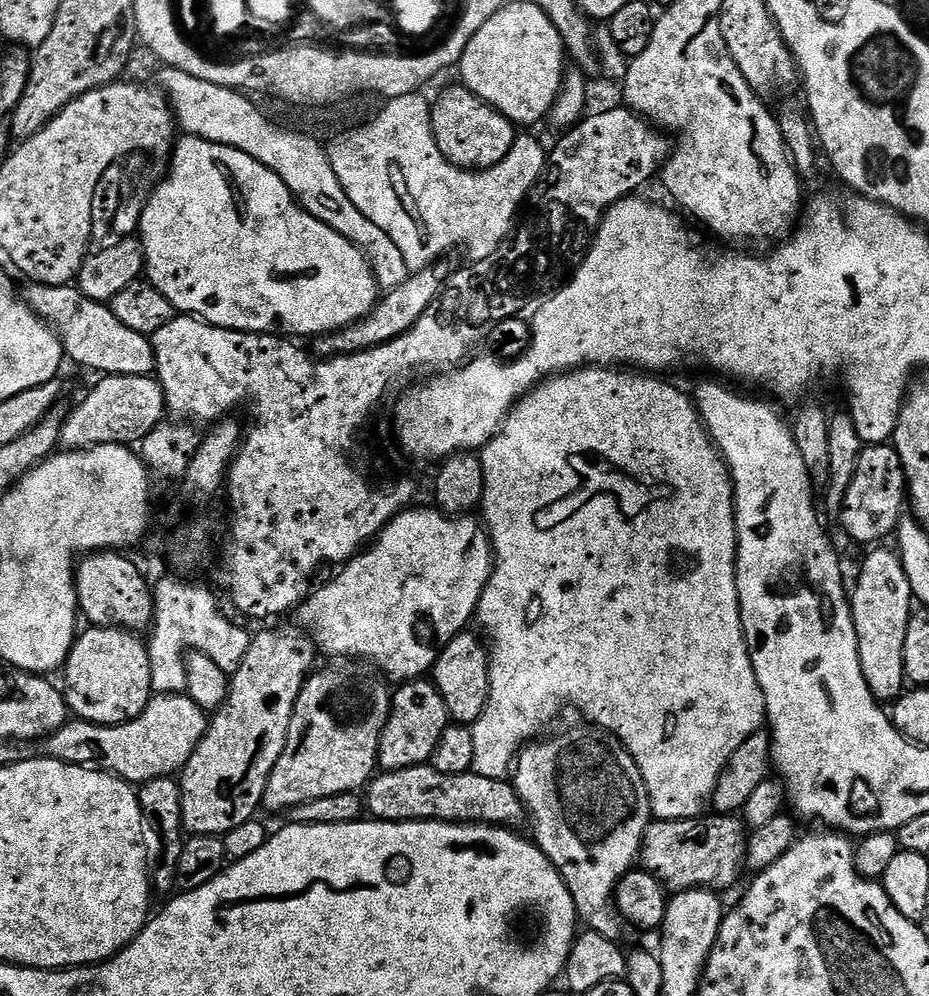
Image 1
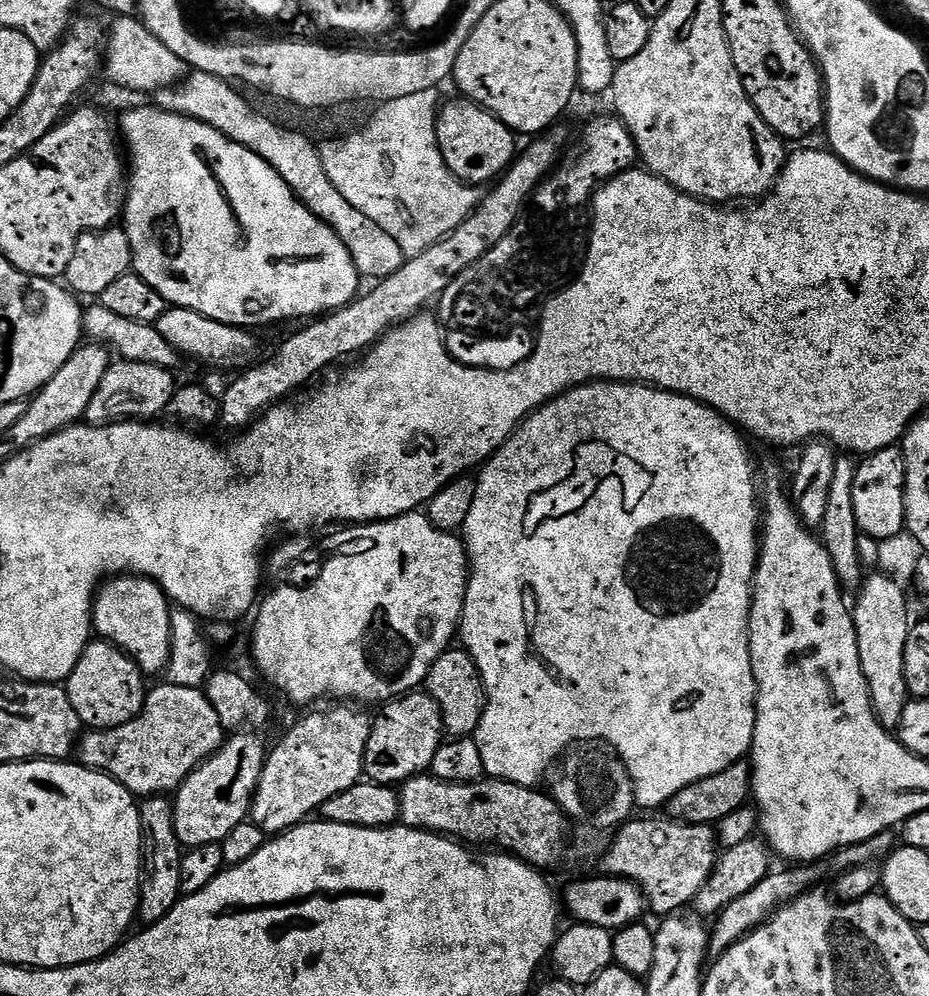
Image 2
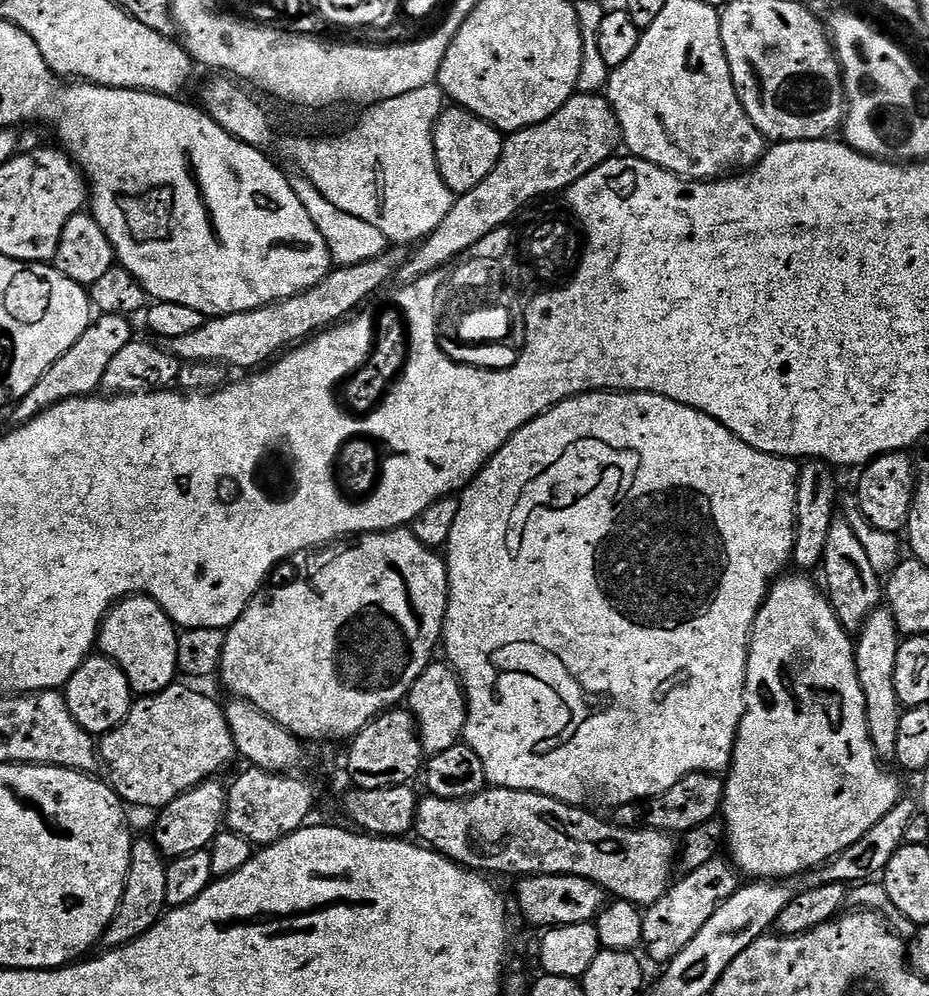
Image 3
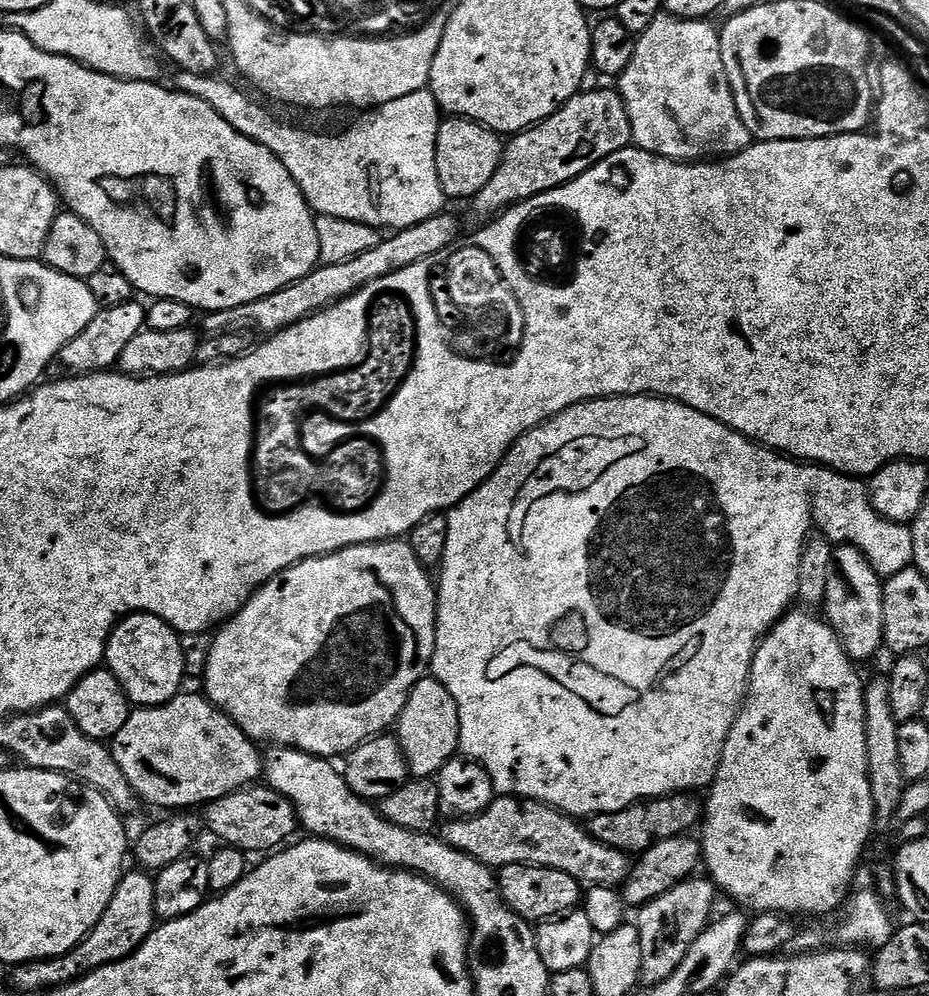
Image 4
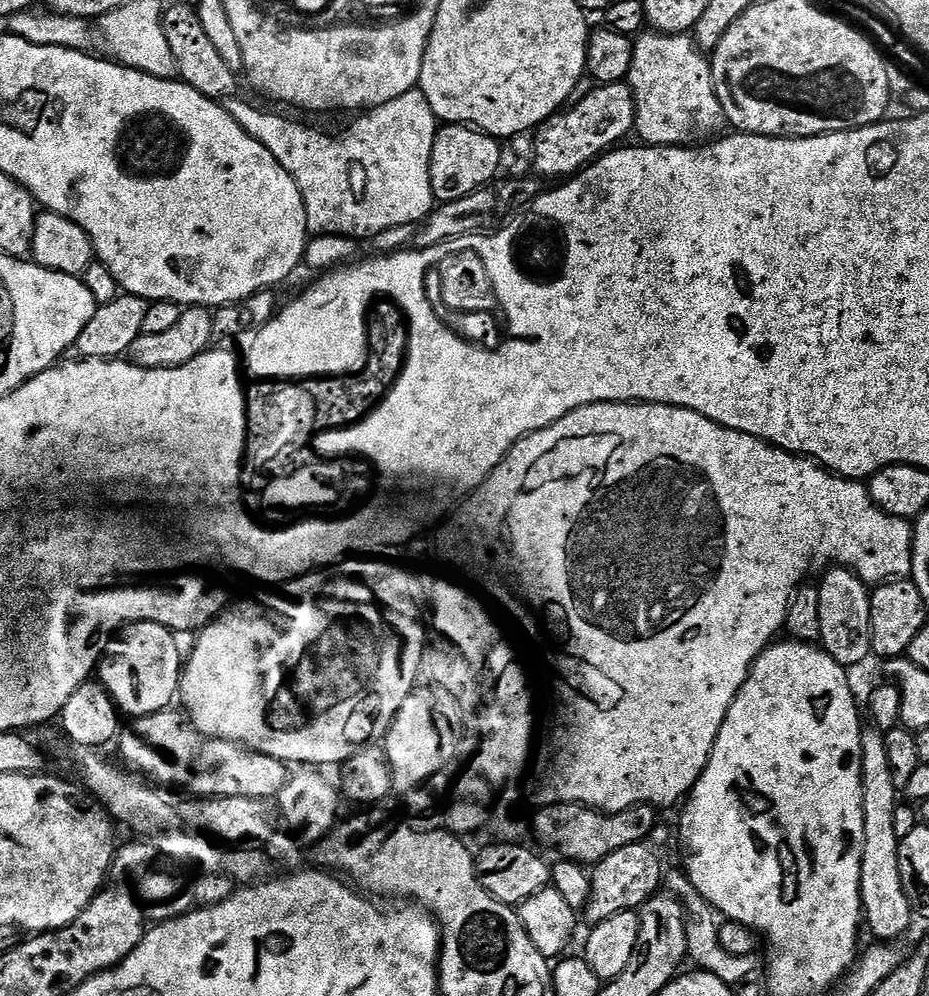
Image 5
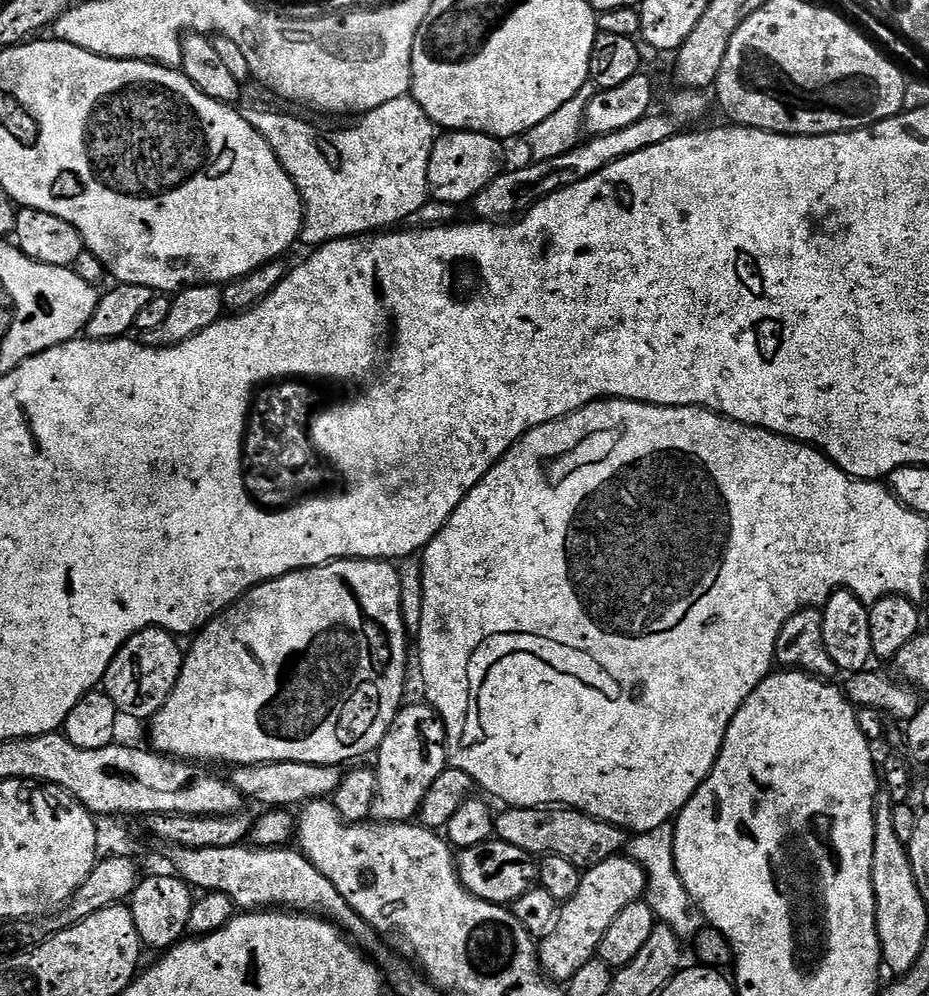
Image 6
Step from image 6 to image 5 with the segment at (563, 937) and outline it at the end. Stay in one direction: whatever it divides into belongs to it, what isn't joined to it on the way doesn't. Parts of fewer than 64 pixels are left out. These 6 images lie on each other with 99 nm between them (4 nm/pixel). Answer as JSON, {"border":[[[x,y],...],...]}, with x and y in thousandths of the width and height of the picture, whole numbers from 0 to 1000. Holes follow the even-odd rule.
{"border":[[[698,845],[674,849],[636,872],[637,907],[631,919],[637,926],[651,924],[666,916],[692,913],[712,895],[716,887],[717,870],[708,856],[710,855]]]}

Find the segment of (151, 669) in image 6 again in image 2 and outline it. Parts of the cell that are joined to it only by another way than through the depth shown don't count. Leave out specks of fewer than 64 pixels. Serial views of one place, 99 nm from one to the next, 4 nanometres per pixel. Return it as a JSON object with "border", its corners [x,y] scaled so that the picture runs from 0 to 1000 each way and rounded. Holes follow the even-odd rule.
{"border":[[[130,576],[108,587],[99,608],[99,629],[109,643],[133,654],[156,680],[178,674],[184,660],[184,616],[181,598],[158,578]]]}

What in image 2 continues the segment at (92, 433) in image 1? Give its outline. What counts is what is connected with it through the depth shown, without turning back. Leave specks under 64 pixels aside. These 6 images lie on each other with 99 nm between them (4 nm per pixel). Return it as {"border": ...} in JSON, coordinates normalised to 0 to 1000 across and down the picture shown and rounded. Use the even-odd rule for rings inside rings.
{"border":[[[126,360],[117,364],[110,388],[105,388],[105,396],[97,400],[94,425],[100,428],[118,426],[131,422],[153,422],[168,420],[181,409],[183,400],[188,396],[192,382],[186,374],[174,367],[161,367],[161,363],[144,363]]]}

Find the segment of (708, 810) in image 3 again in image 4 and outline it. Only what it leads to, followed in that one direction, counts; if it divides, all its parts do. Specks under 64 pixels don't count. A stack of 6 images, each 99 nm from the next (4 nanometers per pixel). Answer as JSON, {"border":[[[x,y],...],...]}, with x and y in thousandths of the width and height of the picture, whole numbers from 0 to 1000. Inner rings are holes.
{"border":[[[744,794],[726,795],[722,799],[708,799],[705,803],[681,805],[676,811],[664,815],[649,815],[636,820],[631,830],[644,845],[663,851],[666,855],[688,857],[700,849],[718,843],[731,843],[745,830],[752,828],[756,823],[756,803]]]}

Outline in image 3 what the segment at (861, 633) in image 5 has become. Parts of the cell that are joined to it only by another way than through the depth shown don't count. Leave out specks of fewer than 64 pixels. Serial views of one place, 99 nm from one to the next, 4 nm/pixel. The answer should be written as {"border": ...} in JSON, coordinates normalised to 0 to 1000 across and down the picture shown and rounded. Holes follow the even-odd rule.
{"border":[[[897,521],[893,536],[889,540],[886,574],[888,586],[886,589],[889,591],[890,600],[896,605],[902,624],[914,637],[925,636],[939,614],[948,609],[949,578],[941,572],[932,551],[928,549],[921,533],[913,527],[912,521]]]}

